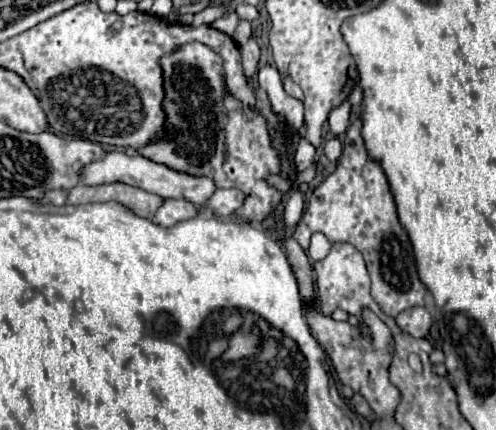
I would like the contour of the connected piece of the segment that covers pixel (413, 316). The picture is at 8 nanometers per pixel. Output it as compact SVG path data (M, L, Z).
M414 306L414 308L400 312L396 316L396 322L404 332L408 332L414 338L426 338L430 332L430 326L432 326L432 318L430 318L428 310L422 306Z

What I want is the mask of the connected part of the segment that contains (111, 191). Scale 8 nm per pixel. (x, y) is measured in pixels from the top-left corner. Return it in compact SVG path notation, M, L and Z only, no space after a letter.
M112 182L112 184L100 184L100 186L84 186L78 184L76 188L70 190L68 202L70 204L86 204L86 202L120 202L126 208L130 208L134 214L142 218L152 218L154 212L162 206L164 198L152 192L146 192L142 188L134 188L122 182Z

